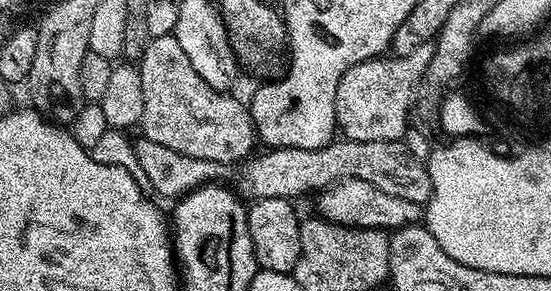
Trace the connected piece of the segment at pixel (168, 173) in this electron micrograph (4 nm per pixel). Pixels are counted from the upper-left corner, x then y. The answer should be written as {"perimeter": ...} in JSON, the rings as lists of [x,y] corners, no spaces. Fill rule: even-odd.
{"perimeter":[[[143,138],[135,141],[135,150],[138,163],[141,167],[143,179],[147,187],[157,192],[160,196],[165,196],[169,202],[175,202],[181,196],[188,195],[195,188],[200,188],[203,184],[215,184],[217,182],[227,182],[234,189],[241,201],[251,202],[262,198],[282,198],[292,200],[300,196],[303,192],[308,192],[311,188],[323,190],[329,184],[336,183],[337,180],[361,180],[370,182],[370,186],[378,186],[378,190],[386,190],[386,194],[394,194],[398,198],[406,198],[406,202],[414,202],[418,205],[425,205],[432,193],[432,183],[428,173],[428,165],[423,159],[420,160],[407,148],[403,139],[392,141],[370,141],[358,142],[357,140],[345,140],[343,138],[333,139],[325,143],[322,148],[274,148],[261,151],[243,162],[237,163],[235,167],[222,162],[210,162],[206,158],[190,158],[190,154],[178,154],[178,150],[170,150],[170,146],[158,146],[158,142],[150,142]]]}

